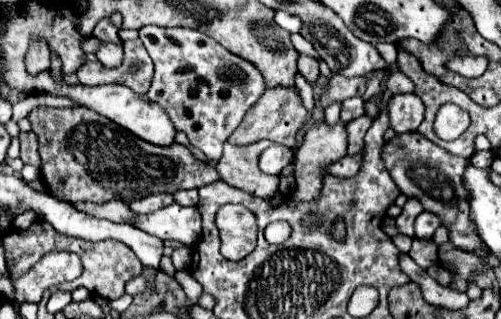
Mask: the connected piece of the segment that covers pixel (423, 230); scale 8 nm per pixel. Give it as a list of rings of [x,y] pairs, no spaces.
[[[423,211],[417,219],[415,219],[415,237],[419,239],[431,239],[435,229],[441,225],[441,219],[437,219],[435,213]]]

